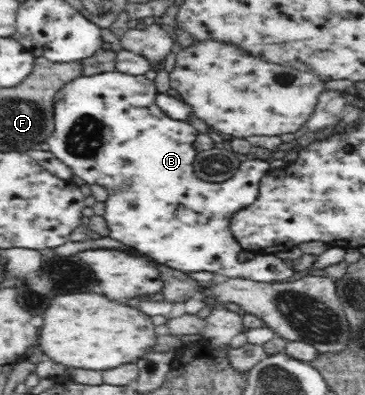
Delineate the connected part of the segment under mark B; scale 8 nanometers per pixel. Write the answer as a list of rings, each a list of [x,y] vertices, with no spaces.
[[[117,70],[109,71],[107,73],[97,73],[97,75],[79,77],[75,81],[69,81],[66,83],[57,93],[54,95],[54,113],[53,113],[53,133],[46,139],[49,143],[49,151],[55,154],[55,158],[63,162],[63,164],[69,166],[73,170],[73,175],[86,181],[87,184],[97,184],[107,190],[106,212],[104,213],[105,222],[109,227],[110,237],[119,241],[121,244],[126,245],[127,248],[136,249],[137,251],[152,257],[158,263],[166,265],[167,267],[178,269],[185,273],[193,273],[196,271],[211,271],[211,273],[217,273],[217,275],[225,275],[229,278],[247,278],[249,280],[258,281],[261,283],[271,282],[287,282],[287,279],[291,279],[295,275],[294,268],[285,265],[285,262],[277,257],[274,253],[256,253],[253,259],[246,259],[246,261],[240,261],[239,253],[241,253],[241,247],[235,240],[234,234],[231,232],[229,221],[231,217],[239,211],[239,209],[245,209],[249,205],[254,204],[259,194],[259,183],[261,183],[261,177],[271,169],[269,162],[259,161],[259,159],[246,160],[241,162],[239,169],[241,169],[241,175],[234,175],[229,177],[226,181],[221,183],[208,183],[202,181],[195,176],[193,170],[193,161],[196,157],[195,148],[193,143],[196,141],[197,129],[193,128],[185,121],[179,121],[177,119],[171,119],[168,115],[163,113],[162,109],[156,104],[156,97],[158,96],[157,88],[153,84],[153,80],[147,79],[145,74],[143,75],[127,75],[127,73],[121,73]]]

